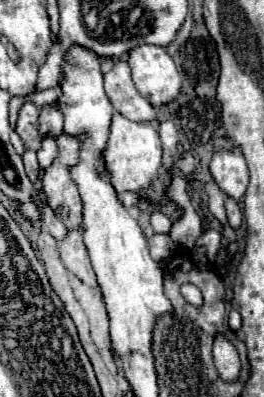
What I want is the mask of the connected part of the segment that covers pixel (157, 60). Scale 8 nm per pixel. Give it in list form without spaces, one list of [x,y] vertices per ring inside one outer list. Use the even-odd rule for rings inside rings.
[[[143,44],[129,52],[133,82],[155,108],[173,102],[181,90],[181,76],[161,46]]]

